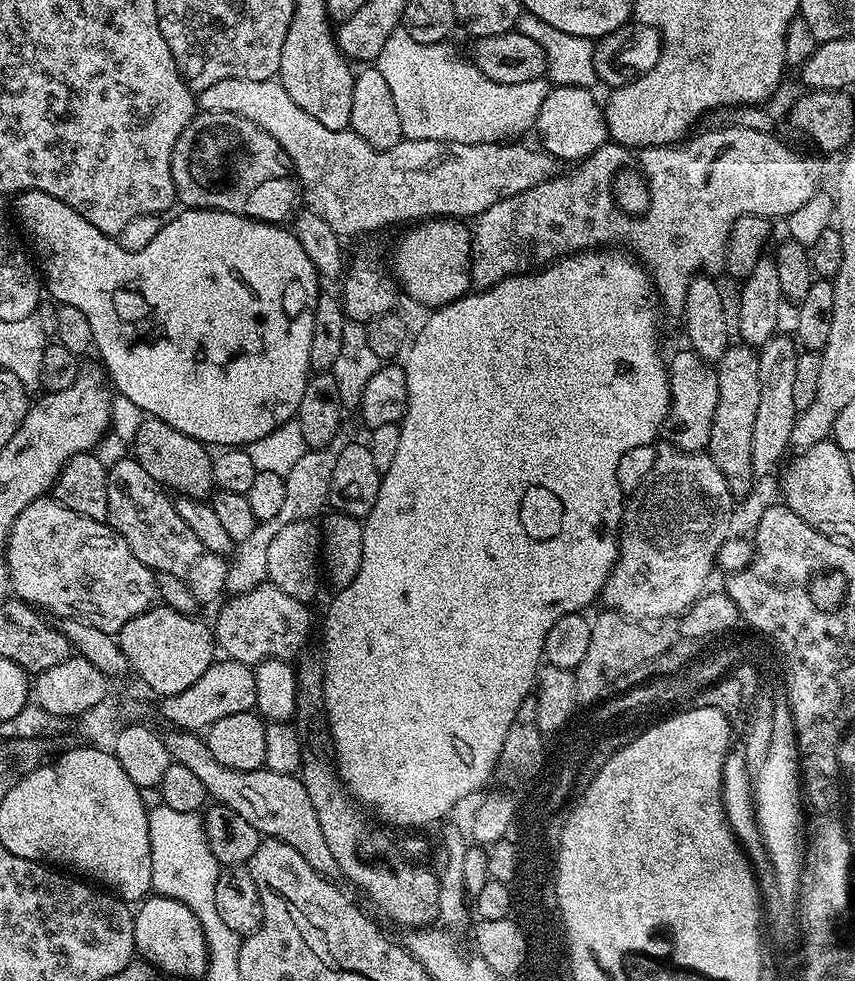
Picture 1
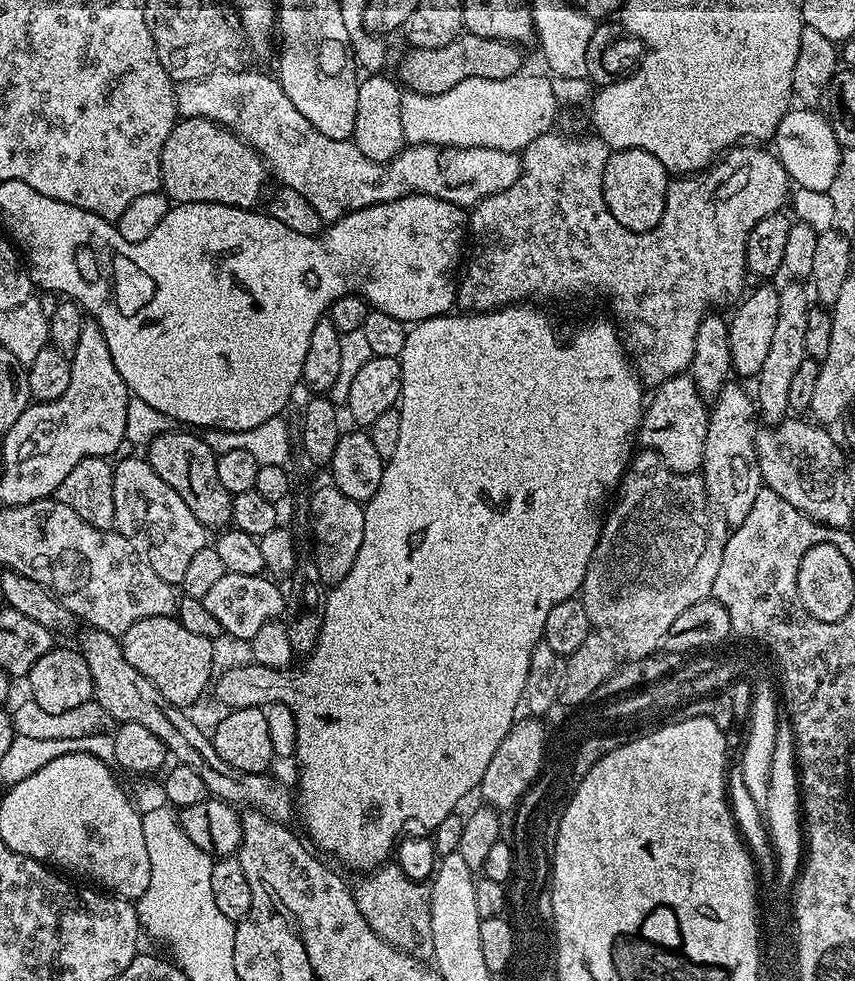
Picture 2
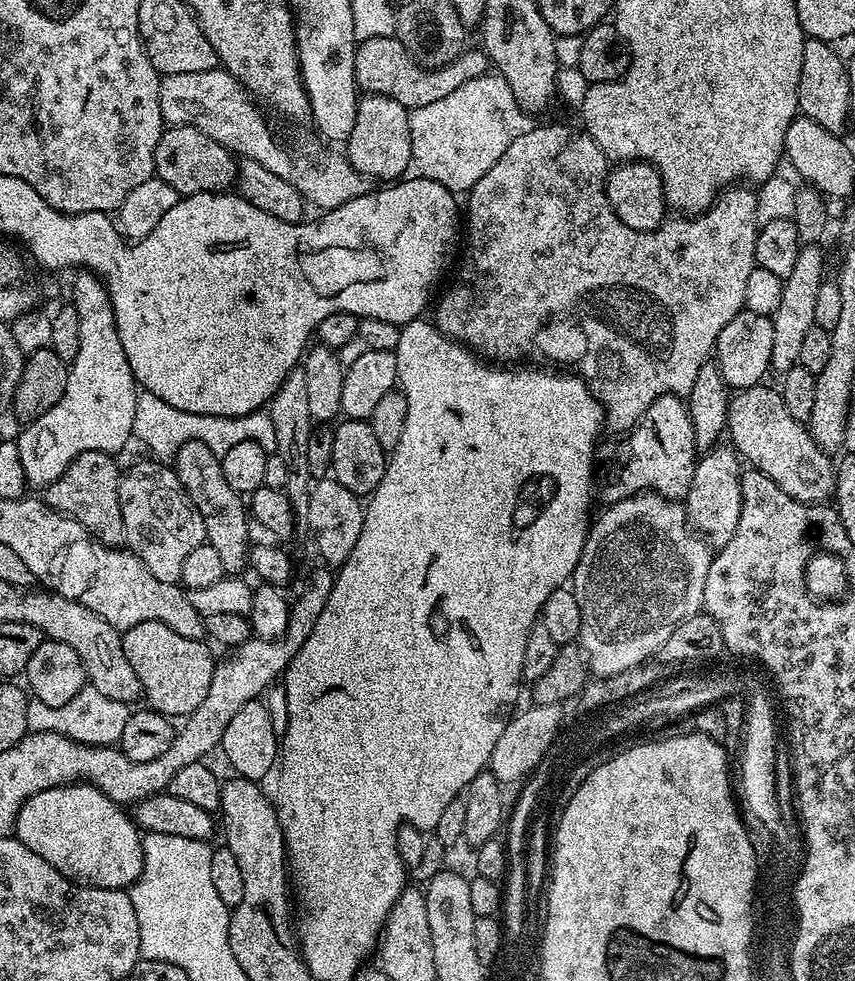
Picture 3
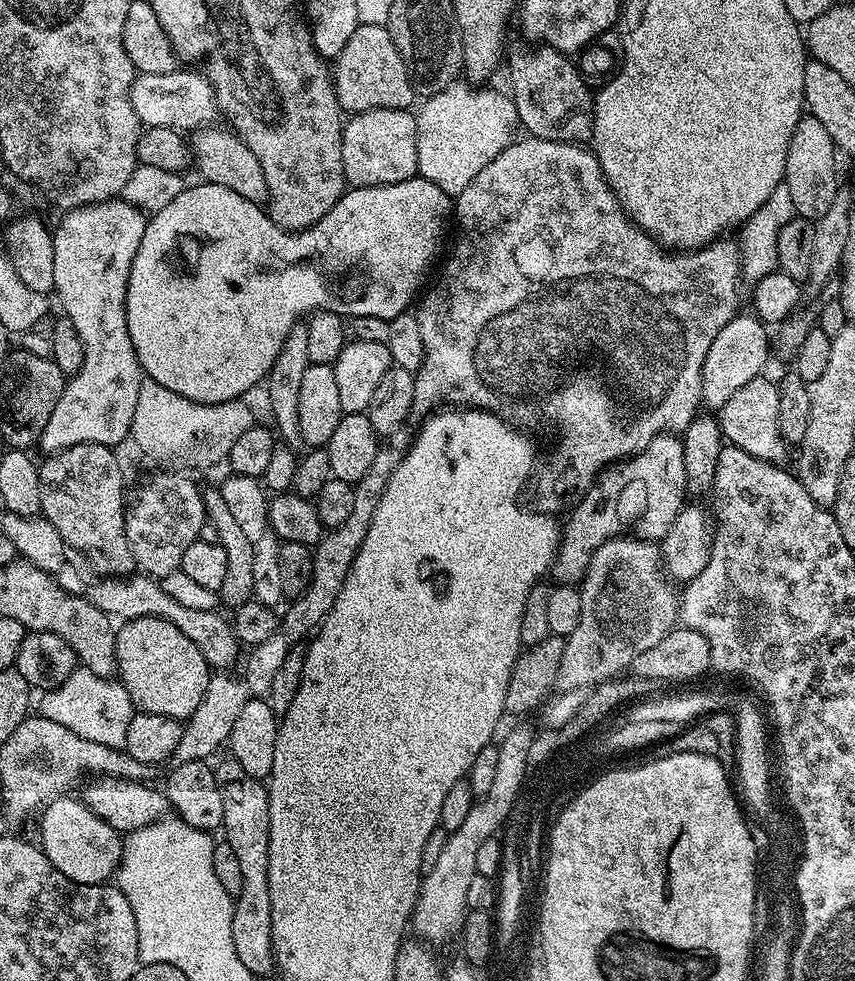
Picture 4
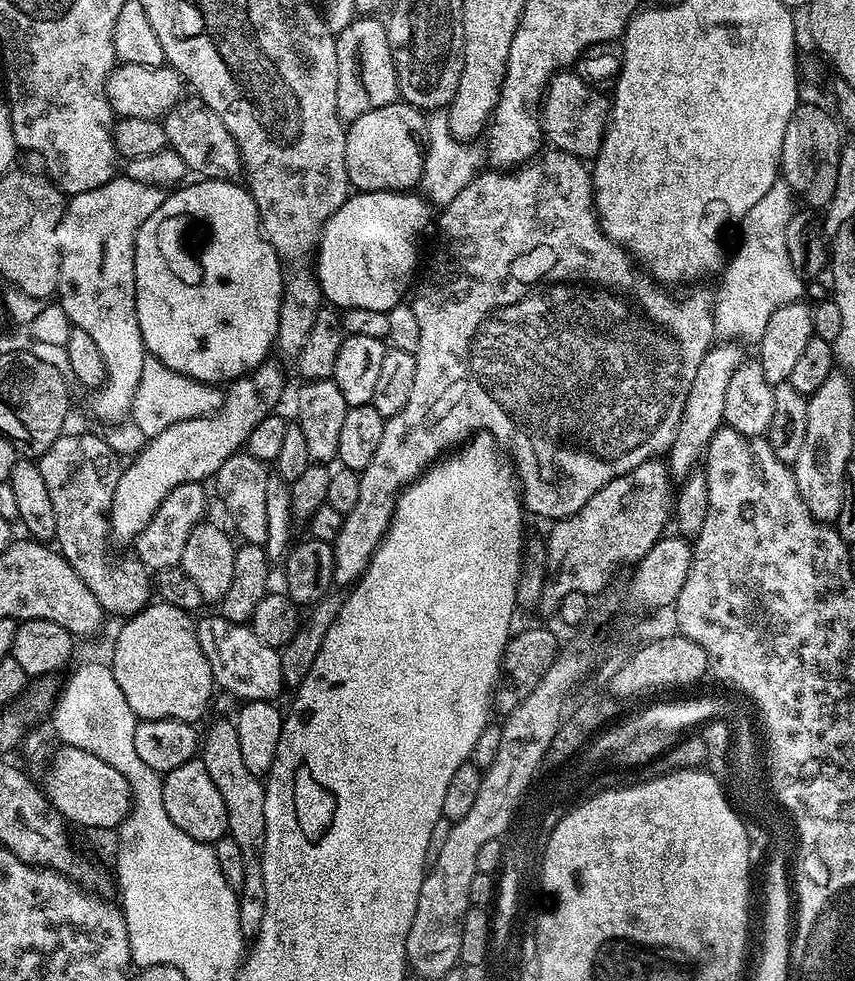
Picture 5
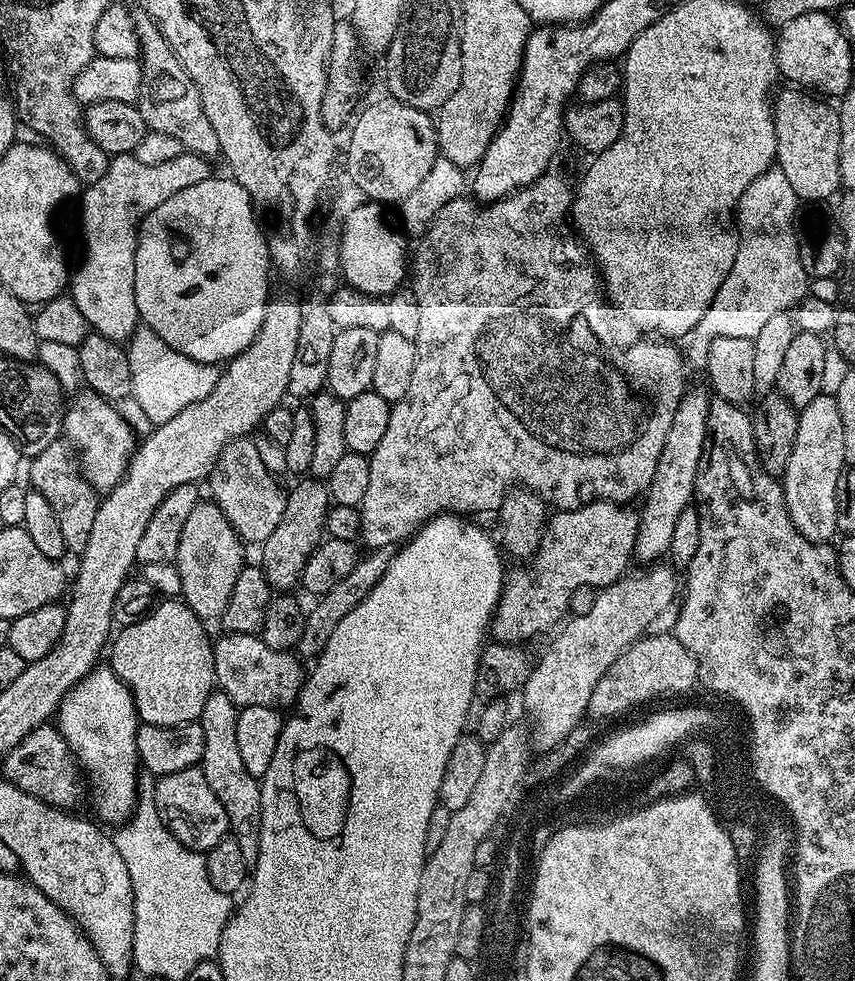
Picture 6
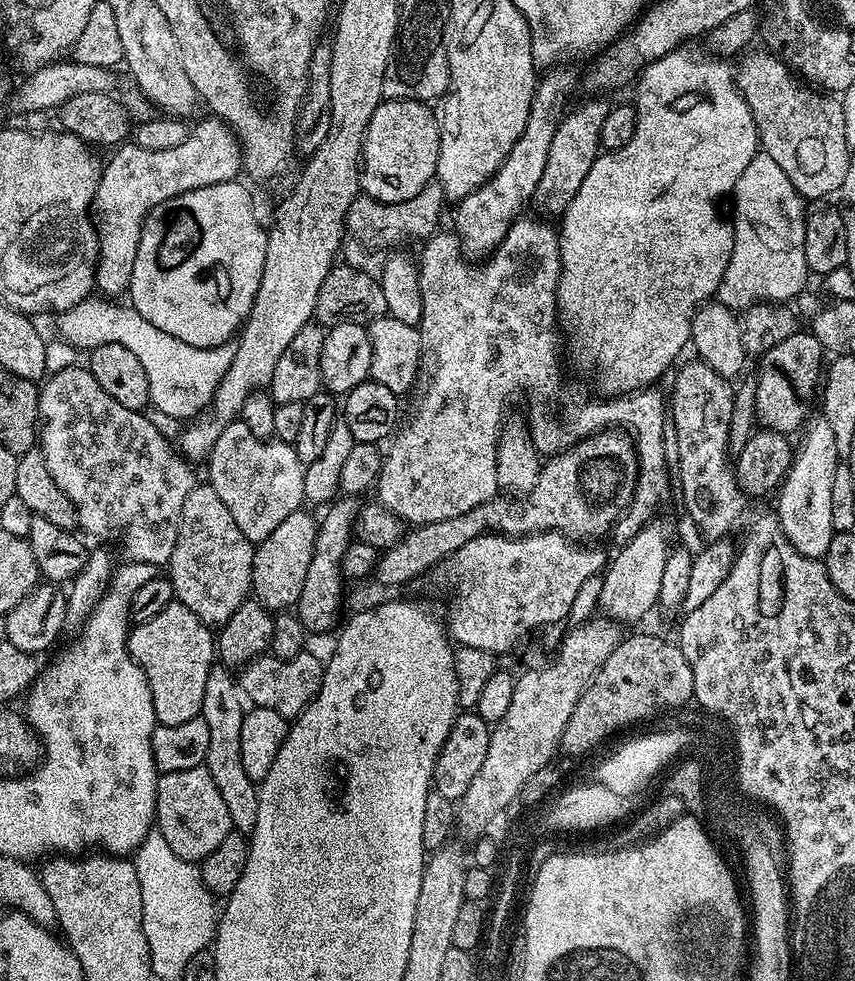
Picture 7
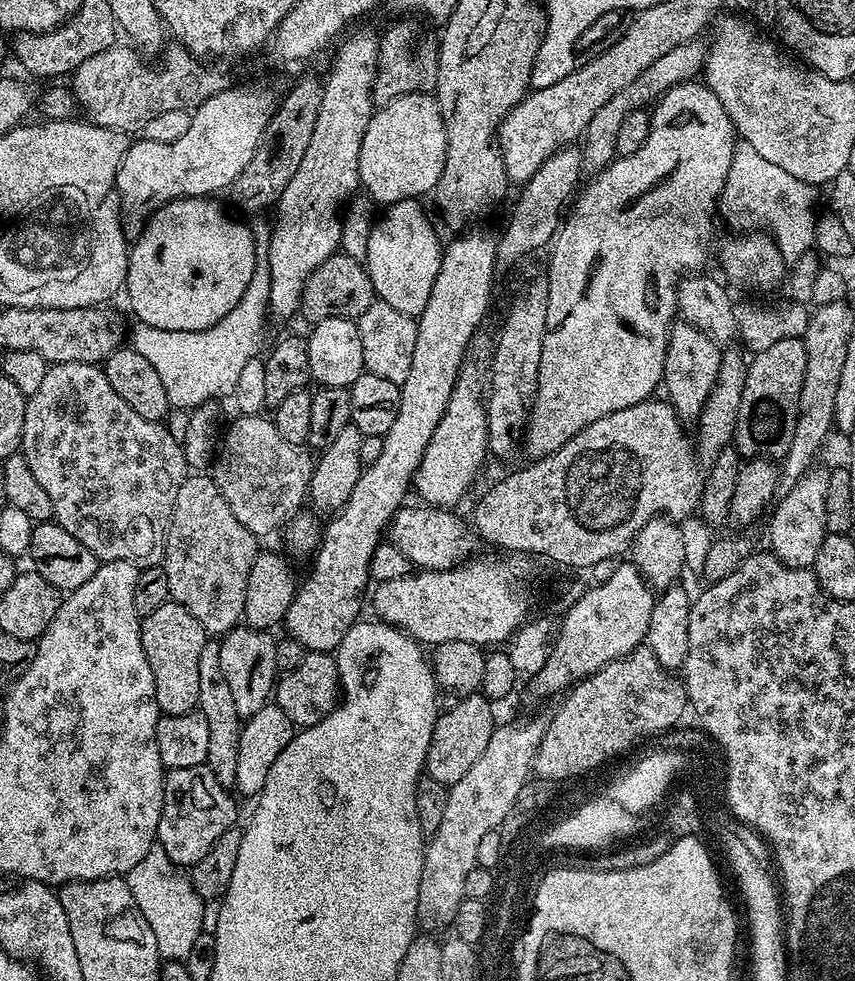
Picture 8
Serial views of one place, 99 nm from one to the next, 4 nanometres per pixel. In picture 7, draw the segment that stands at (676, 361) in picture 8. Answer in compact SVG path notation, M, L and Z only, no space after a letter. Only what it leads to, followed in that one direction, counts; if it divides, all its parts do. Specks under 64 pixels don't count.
M692 358L689 364L683 364L675 369L677 372L676 381L672 384L672 396L670 392L670 420L673 425L676 423L674 452L675 455L676 452L680 455L680 488L684 491L684 508L688 511L689 518L696 520L701 534L708 536L704 538L709 541L723 540L735 526L736 520L743 518L750 503L749 497L740 489L736 480L736 470L730 459L728 446L730 418L736 394L733 385L728 385L731 384L729 377L718 374L710 366L706 366L703 360Z

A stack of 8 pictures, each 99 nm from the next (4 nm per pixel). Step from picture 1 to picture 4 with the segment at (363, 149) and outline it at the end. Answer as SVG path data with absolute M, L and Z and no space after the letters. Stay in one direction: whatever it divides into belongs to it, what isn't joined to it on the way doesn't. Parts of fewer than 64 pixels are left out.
M177 70L170 74L140 74L132 84L130 102L138 114L141 125L153 128L166 126L177 130L195 130L211 125L218 116L216 92L212 83L201 71L183 72Z

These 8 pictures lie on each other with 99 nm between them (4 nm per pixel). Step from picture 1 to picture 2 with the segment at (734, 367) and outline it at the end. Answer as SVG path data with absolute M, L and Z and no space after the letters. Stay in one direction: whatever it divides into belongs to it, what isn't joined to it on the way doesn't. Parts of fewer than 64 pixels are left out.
M725 383L710 406L702 475L709 501L729 525L735 526L746 522L746 514L754 507L754 498L758 498L762 481L756 456L756 432L752 428L758 408L749 389L747 392L742 385L732 383Z

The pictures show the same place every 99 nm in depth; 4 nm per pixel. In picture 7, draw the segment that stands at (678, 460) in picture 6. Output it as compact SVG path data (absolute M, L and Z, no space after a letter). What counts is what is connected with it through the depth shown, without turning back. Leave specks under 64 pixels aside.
M653 518L642 525L633 536L627 537L628 545L613 560L611 557L602 576L604 585L599 606L599 611L606 614L607 619L627 626L657 607L658 590L662 590L662 569L666 567L670 551L668 524L660 519Z

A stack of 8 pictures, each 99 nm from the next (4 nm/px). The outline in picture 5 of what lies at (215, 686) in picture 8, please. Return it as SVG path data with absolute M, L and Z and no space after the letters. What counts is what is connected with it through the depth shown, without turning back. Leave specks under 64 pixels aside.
M231 719L216 720L209 726L208 734L202 738L202 759L206 770L210 770L210 778L214 778L214 786L218 786L218 794L222 794L222 802L226 802L228 835L238 842L238 850L242 850L246 878L238 890L236 901L245 937L252 938L262 926L262 914L266 914L266 882L260 865L266 834L264 784L261 777L246 770L246 762L242 762L242 750L238 746L238 730Z

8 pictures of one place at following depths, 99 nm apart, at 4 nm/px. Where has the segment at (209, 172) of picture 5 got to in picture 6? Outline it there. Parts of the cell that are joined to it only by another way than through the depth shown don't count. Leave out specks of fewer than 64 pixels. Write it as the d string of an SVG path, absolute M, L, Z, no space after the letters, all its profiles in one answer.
M140 14L135 17L135 21L140 43L138 59L141 68L144 69L144 85L140 88L138 107L148 130L158 134L171 134L178 138L178 142L182 142L185 152L193 152L195 156L219 157L218 137L214 135L214 126L210 126L210 118L206 118L198 86L194 86L190 74L186 74L182 62L178 62L162 30L158 30L151 18L146 14Z

